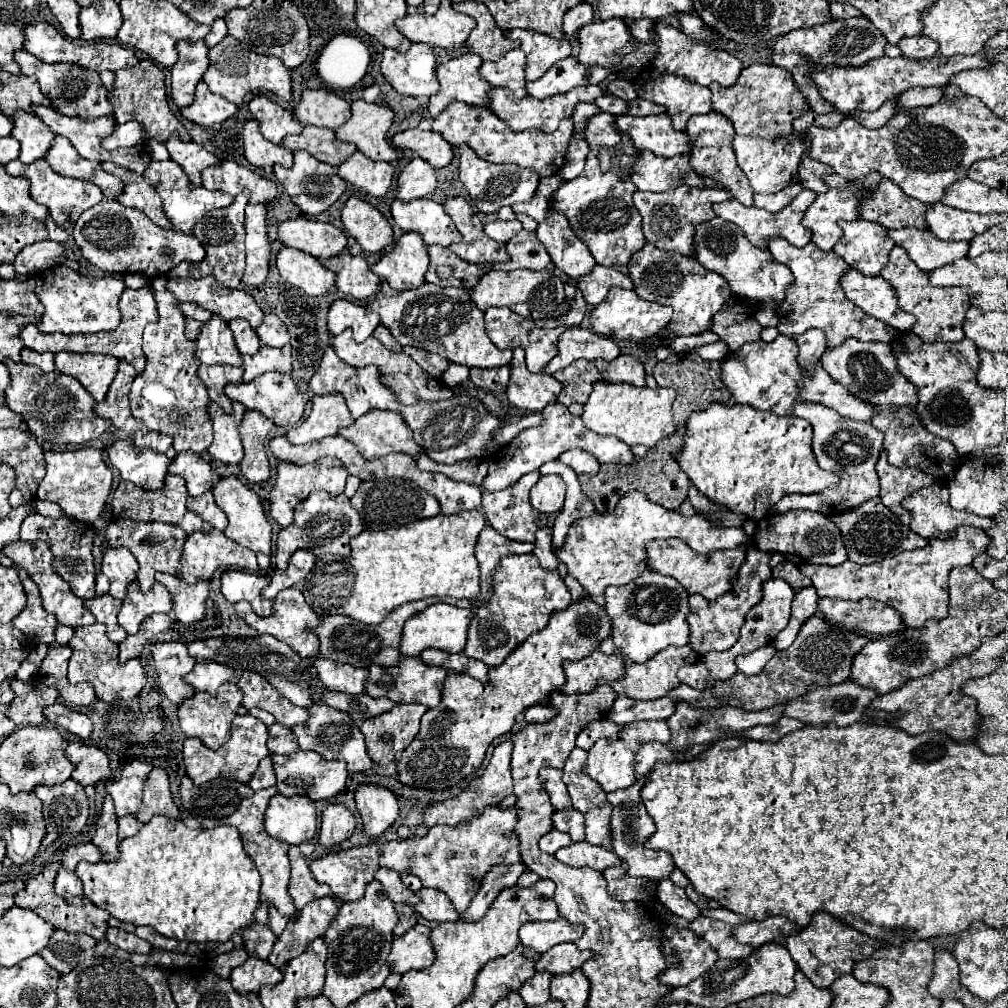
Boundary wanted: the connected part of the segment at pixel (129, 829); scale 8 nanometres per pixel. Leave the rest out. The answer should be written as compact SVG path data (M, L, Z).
M123 816L123 818L119 818L119 836L121 838L133 836L137 830L139 830L139 822L137 822L135 816Z

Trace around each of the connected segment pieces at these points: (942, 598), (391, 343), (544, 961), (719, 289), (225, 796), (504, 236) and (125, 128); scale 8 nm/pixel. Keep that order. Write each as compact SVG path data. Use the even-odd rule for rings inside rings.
M959 526L953 536L949 538L929 538L929 544L925 548L919 550L909 550L909 552L901 552L897 556L889 556L885 560L873 562L873 564L853 564L853 562L843 562L839 566L813 566L813 564L801 564L799 570L811 578L813 586L817 588L819 598L841 598L841 600L863 600L863 598L871 598L871 600L879 600L891 608L895 608L903 620L905 626L909 628L921 628L925 626L927 620L943 620L947 614L947 602L949 602L949 572L953 568L961 568L961 566L971 566L971 562L975 560L977 554L985 554L989 546L989 536L973 526Z
M379 325L373 332L373 336L377 338L387 349L394 352L401 352L403 347L393 338L389 330L383 325Z
M565 942L565 944L557 944L549 952L541 954L535 968L547 970L551 974L571 974L573 970L579 970L593 956L595 954L591 950L579 950L573 942Z
M649 242L629 260L629 278L633 282L633 290L641 294L643 300L669 304L673 308L673 322L669 326L679 336L705 332L711 326L713 314L719 312L731 296L729 282L721 274L709 272L693 256L685 258L679 252L659 250Z
M189 776L181 778L181 804L183 808L197 820L201 828L215 828L215 826L235 826L241 834L243 840L243 848L247 852L247 856L255 862L259 874L261 874L261 900L267 906L275 906L279 910L279 914L285 914L289 918L289 922L295 922L299 918L299 910L293 904L293 898L287 892L287 882L289 882L289 858L287 858L287 844L283 842L275 842L275 838L271 838L265 828L263 828L263 814L267 808L269 798L275 794L275 788L269 790L261 790L261 792L253 792L249 790L247 784L239 784L235 780L227 780L227 778L217 778L211 780L203 786L193 786Z
M517 218L515 220L509 220L509 222L493 220L493 222L487 222L485 224L485 234L489 238L493 238L495 242L509 242L521 230L523 230L523 226L521 226L521 222Z
M127 122L127 124L117 124L115 134L111 134L107 140L103 140L105 148L121 148L121 146L137 146L137 144L147 144L149 136L145 136L141 124L137 122Z

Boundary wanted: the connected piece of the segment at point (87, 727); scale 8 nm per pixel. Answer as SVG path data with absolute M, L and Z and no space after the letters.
M55 702L55 704L47 706L43 712L45 712L45 718L47 718L51 724L61 726L61 728L65 728L67 732L71 732L71 734L75 734L75 736L79 736L79 738L83 738L83 740L89 738L91 732L93 732L93 722L89 720L89 716L83 714L83 712L77 712L77 710L69 708L69 706L65 706L65 704Z

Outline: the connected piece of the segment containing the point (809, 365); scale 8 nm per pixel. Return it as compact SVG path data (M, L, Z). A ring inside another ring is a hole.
M807 330L805 334L793 336L793 340L799 346L799 366L803 370L815 370L815 366L819 364L821 354L827 350L827 338L821 330Z

